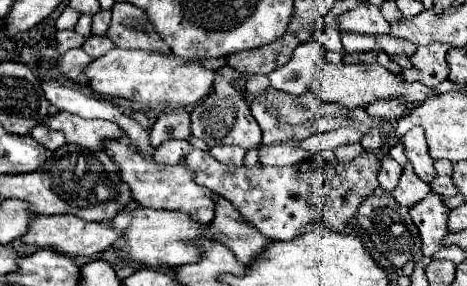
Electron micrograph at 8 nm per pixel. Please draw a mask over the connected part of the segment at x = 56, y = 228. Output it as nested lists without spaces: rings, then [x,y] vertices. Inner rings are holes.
[[[73,214],[57,216],[33,216],[29,222],[27,236],[21,238],[23,244],[33,244],[39,248],[53,248],[67,256],[95,256],[121,240],[121,234],[103,222],[85,222]]]

